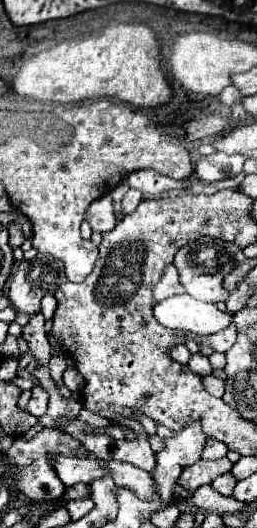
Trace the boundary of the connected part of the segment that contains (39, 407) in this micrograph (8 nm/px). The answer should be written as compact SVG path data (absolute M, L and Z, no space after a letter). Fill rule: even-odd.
M34 387L32 389L32 397L30 397L30 403L28 403L28 411L36 417L44 415L46 413L46 407L48 407L48 393L42 389L42 387Z

